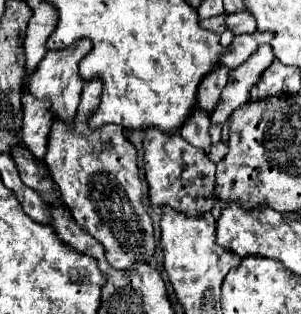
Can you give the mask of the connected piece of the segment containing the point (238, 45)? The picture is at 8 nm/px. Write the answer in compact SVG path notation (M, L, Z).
M254 32L254 34L244 34L244 36L236 36L232 40L232 44L228 46L228 52L222 54L220 64L228 66L228 68L236 68L240 66L244 60L248 60L260 44L270 44L270 40L274 38L274 34L270 32Z

